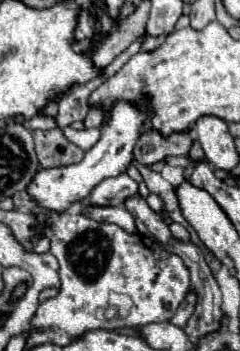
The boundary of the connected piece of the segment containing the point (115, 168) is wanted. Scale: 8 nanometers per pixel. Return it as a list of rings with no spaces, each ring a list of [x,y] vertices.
[[[116,102],[116,106],[112,106],[112,110],[104,116],[104,122],[100,126],[100,132],[102,132],[100,140],[96,142],[94,148],[90,148],[86,152],[84,160],[78,164],[70,164],[70,166],[56,166],[56,168],[38,170],[32,176],[32,182],[28,184],[26,192],[36,202],[38,208],[48,210],[48,212],[52,210],[58,214],[66,212],[72,204],[86,200],[90,196],[90,192],[104,178],[120,176],[128,170],[128,166],[132,162],[132,148],[144,130],[146,118],[148,116],[144,112],[144,106],[132,106],[126,102]]]

